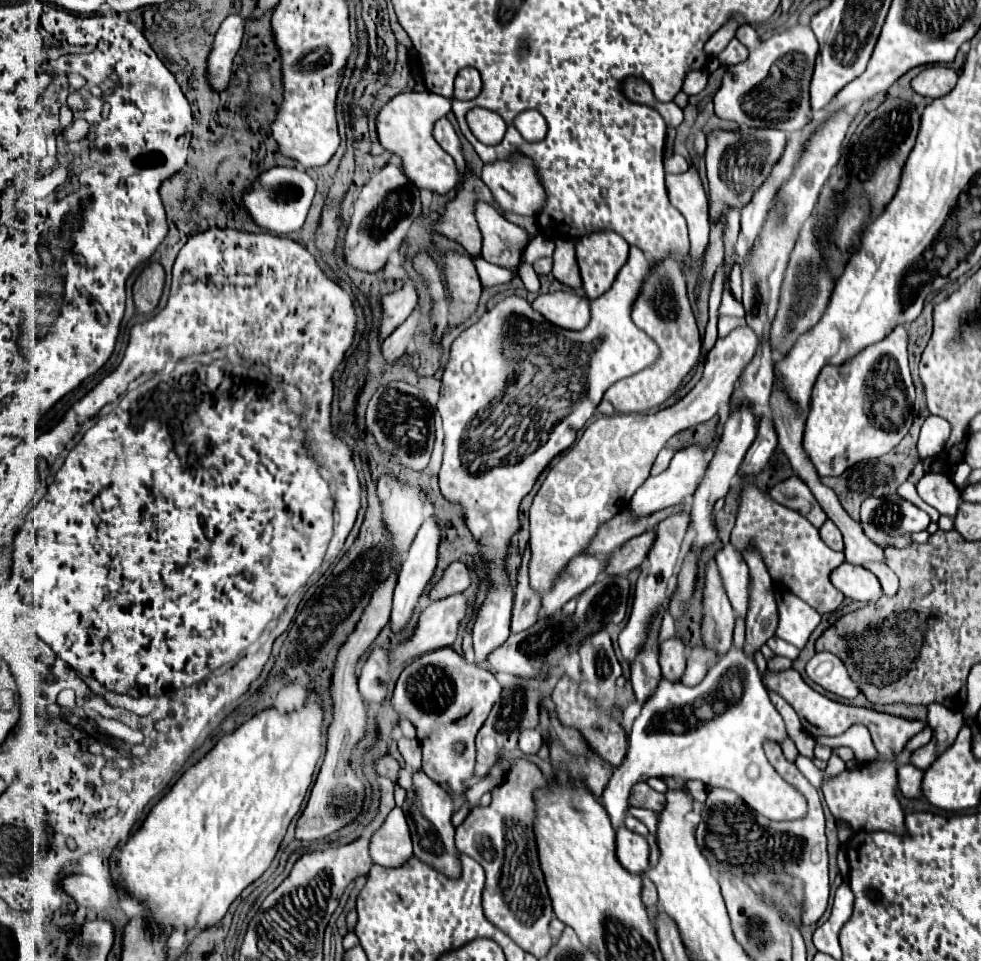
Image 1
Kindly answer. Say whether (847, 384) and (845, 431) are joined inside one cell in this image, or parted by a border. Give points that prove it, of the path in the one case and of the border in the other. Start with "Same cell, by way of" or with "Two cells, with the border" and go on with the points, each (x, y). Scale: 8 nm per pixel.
Same cell, by way of (856, 407)

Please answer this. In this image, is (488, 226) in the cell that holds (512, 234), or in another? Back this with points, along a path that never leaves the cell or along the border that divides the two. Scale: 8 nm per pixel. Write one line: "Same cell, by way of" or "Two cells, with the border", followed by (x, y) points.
Same cell, by way of (500, 232)

